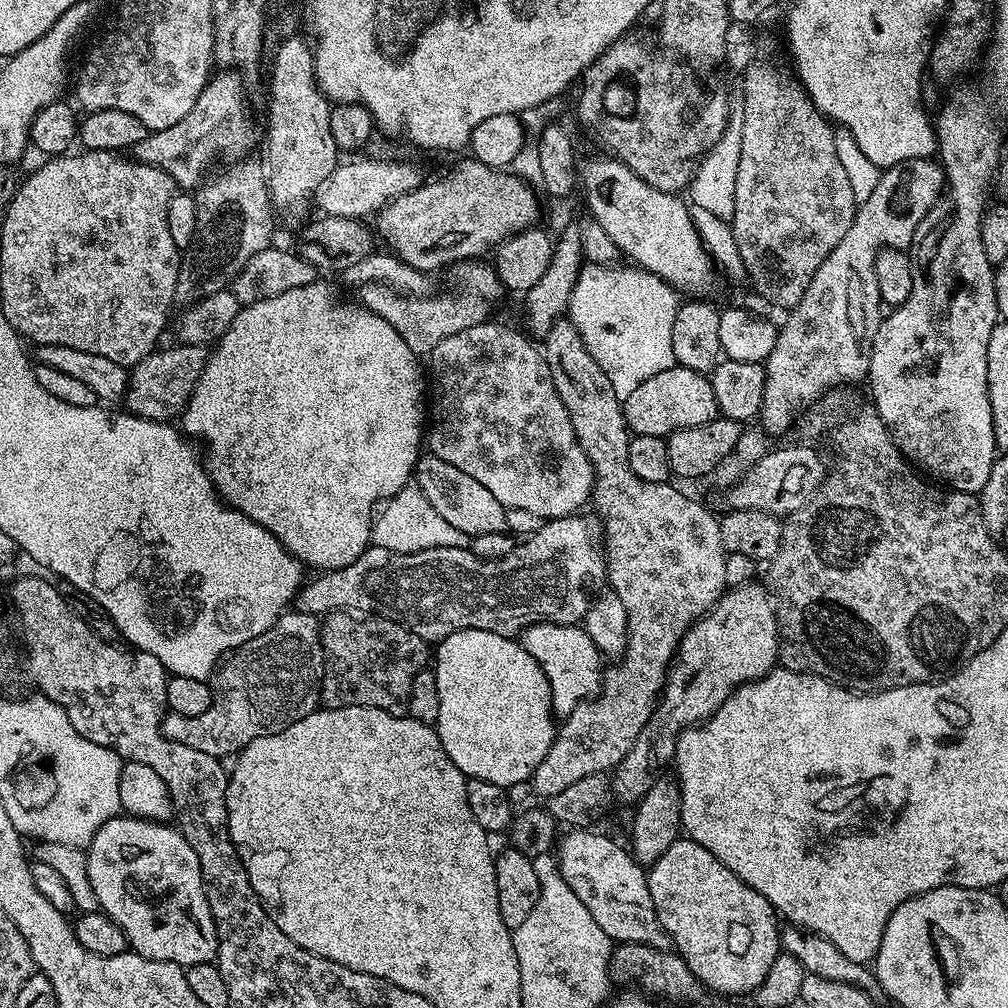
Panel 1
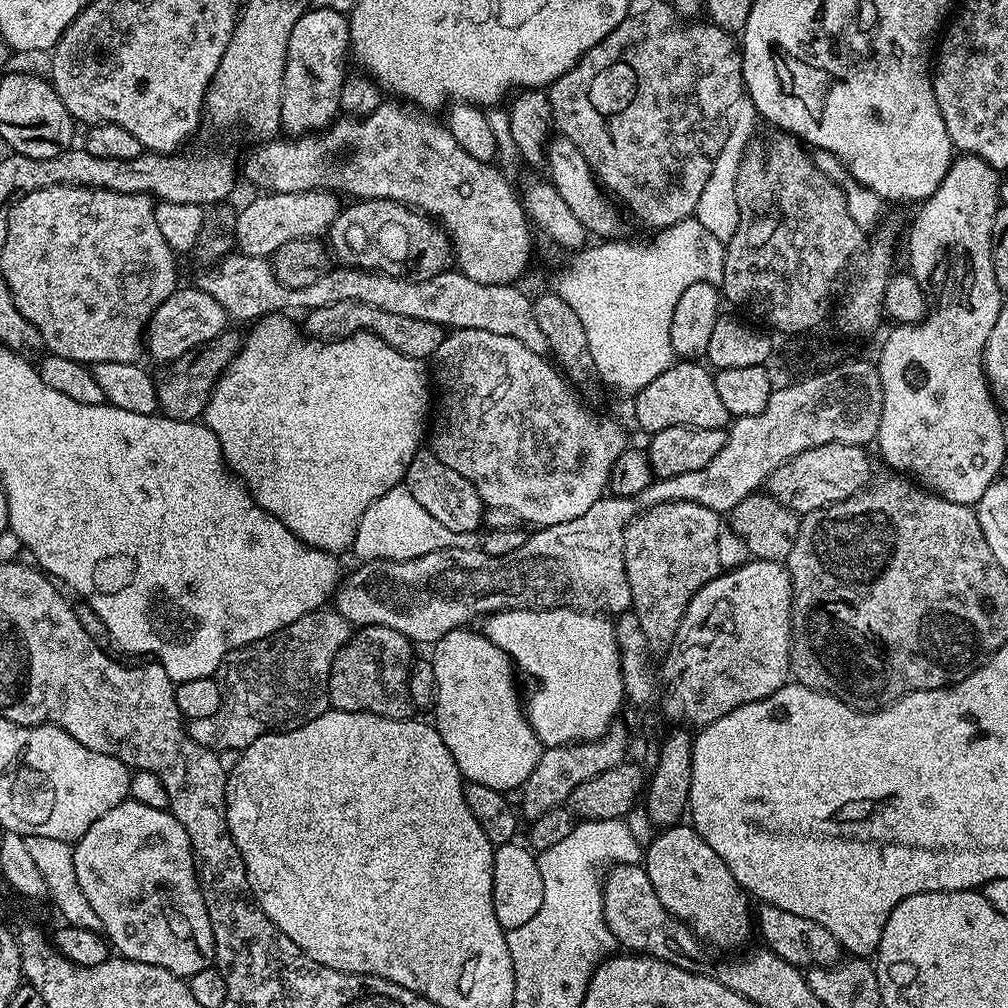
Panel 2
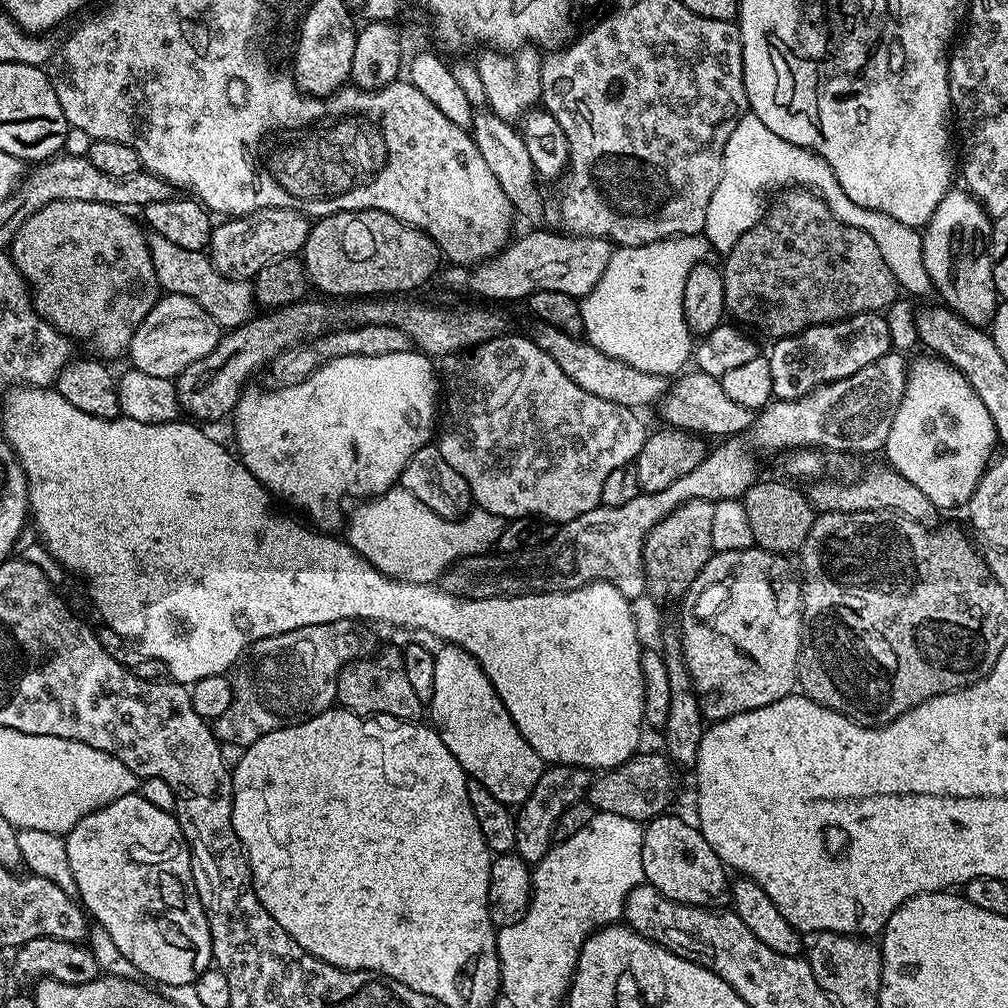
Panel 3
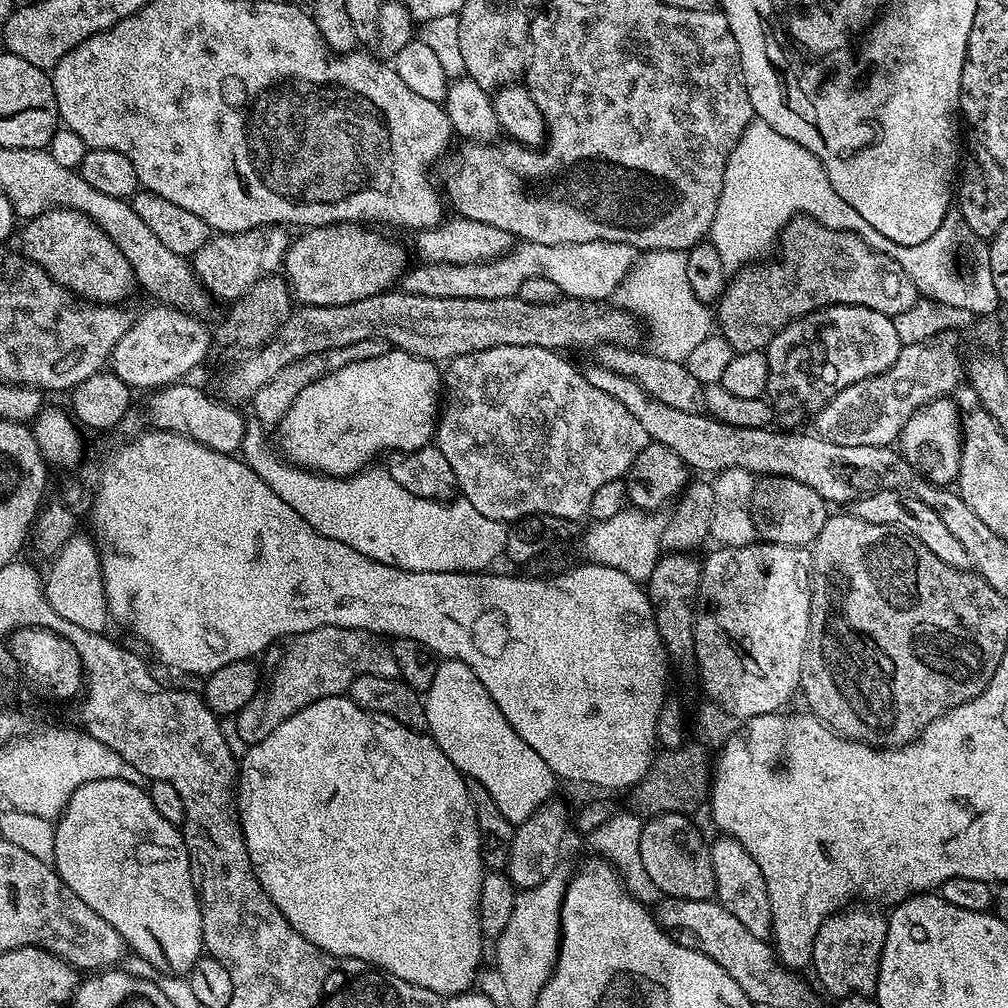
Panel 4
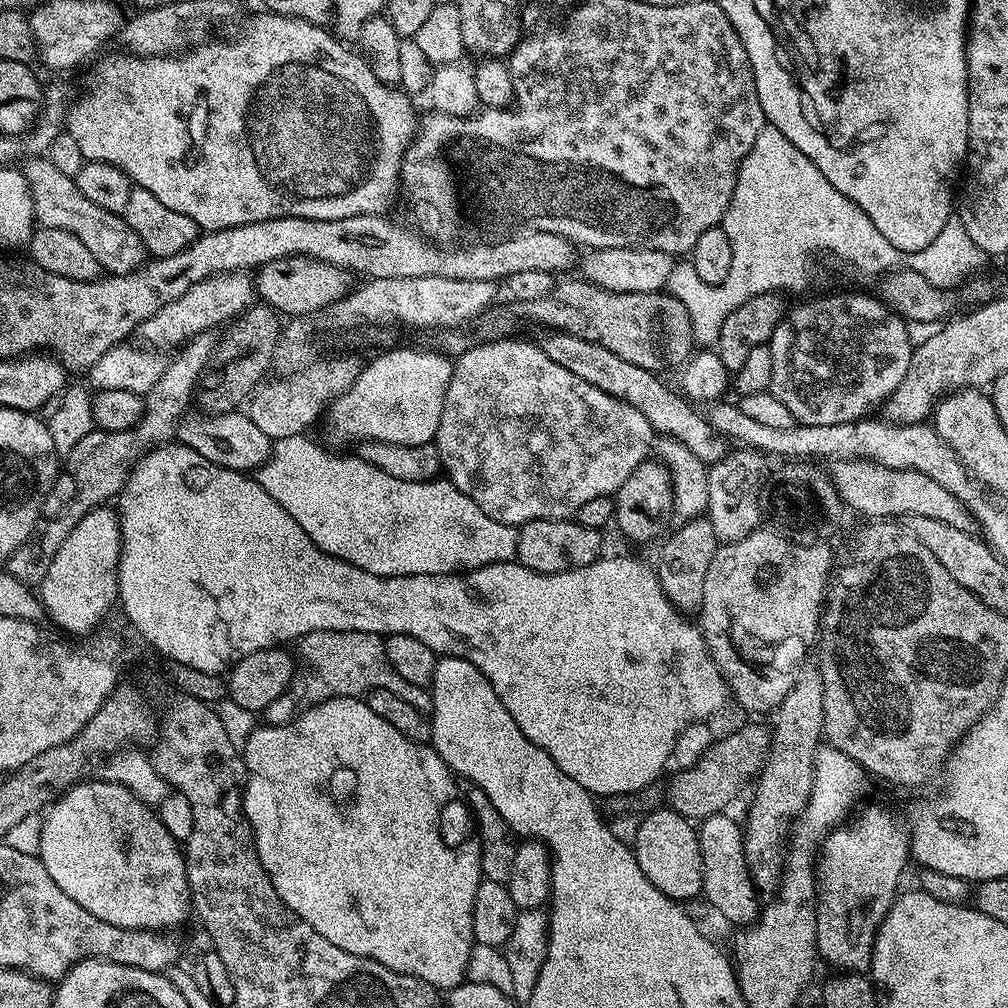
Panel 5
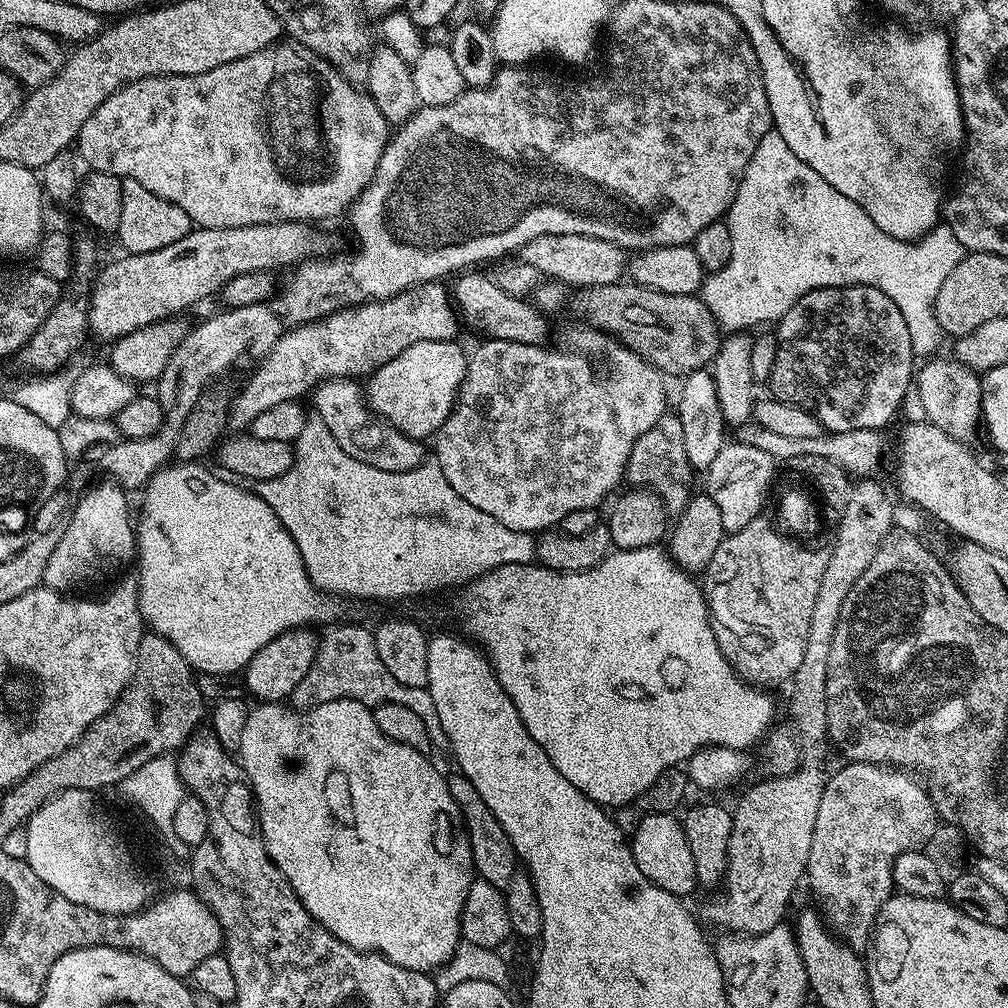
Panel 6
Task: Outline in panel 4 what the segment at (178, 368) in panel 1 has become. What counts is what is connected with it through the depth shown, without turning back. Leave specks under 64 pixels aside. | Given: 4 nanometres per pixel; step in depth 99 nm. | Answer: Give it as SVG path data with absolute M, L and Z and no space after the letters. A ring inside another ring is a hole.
M389 290L370 298L358 298L358 302L346 302L346 306L306 304L297 307L271 340L267 340L257 352L243 357L233 367L237 368L221 382L219 395L233 406L247 405L254 394L258 394L258 390L262 390L262 386L266 386L266 382L270 382L270 378L274 378L286 366L319 352L334 350L338 346L354 346L354 342L367 340L384 340L393 349L416 356L419 360L447 362L462 354L474 354L494 346L538 346L553 350L584 347L590 350L601 344L613 344L618 348L635 349L639 340L642 340L642 328L623 308L608 302L562 298L558 302L539 304L522 302L519 294L506 298L430 298L403 290Z

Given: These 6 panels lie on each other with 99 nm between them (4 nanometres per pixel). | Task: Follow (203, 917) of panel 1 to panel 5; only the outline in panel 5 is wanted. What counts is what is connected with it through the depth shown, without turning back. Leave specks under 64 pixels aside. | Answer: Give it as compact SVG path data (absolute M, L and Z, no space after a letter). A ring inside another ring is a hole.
M85 778L79 784L73 784L43 813L42 842L40 843L39 858L42 866L46 866L46 874L50 874L50 878L54 878L54 882L58 882L58 886L62 886L64 893L70 894L70 898L74 898L74 902L78 902L78 906L82 906L82 910L90 910L90 914L94 914L94 918L102 918L102 922L110 922L110 926L145 928L151 932L176 930L172 928L186 923L188 912L190 916L190 913L193 911L192 892L188 889L188 875L186 874L185 859L181 845L172 837L170 830L166 830L166 826L162 826L159 815L149 805L143 804L129 788L121 784L115 784L112 780L103 778L92 779Z

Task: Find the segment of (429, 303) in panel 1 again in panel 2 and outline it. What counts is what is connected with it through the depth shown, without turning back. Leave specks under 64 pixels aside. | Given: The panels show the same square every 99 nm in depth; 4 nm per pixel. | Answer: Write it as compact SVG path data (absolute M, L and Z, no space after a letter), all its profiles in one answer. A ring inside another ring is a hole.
M334 302L334 306L322 306L311 309L308 316L302 323L302 328L309 337L319 338L321 341L345 340L348 336L353 336L359 332L369 332L382 342L394 346L406 358L427 361L438 350L438 346L443 342L446 335L445 329L438 324L422 322L414 318L402 318L398 314L386 314L386 310L378 310L378 306L370 306L362 302Z

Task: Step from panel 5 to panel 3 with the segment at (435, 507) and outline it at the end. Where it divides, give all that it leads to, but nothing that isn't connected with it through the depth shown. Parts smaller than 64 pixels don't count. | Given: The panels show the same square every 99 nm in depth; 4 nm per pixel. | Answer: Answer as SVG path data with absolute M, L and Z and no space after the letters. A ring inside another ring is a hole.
M401 486L357 504L360 505L353 510L352 517L349 520L347 517L346 520L348 545L382 574L395 580L405 580L415 584L436 584L453 564L459 564L468 556L483 556L491 553L499 545L500 535L506 523L505 517L490 514L485 508L476 508L458 520L447 520L430 510L429 506L424 506L414 494L408 493Z

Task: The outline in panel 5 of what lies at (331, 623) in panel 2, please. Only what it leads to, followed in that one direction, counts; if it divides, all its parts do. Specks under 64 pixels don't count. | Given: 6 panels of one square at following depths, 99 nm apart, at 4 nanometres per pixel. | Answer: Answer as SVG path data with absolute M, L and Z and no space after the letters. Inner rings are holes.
M311 632L300 637L294 648L294 656L296 661L290 686L262 713L269 725L289 724L306 710L335 696L360 698L374 688L398 694L398 698L410 702L410 706L422 713L432 711L431 691L413 686L406 682L406 678L401 678L394 666L390 666L390 658L386 658L384 640L372 632Z

